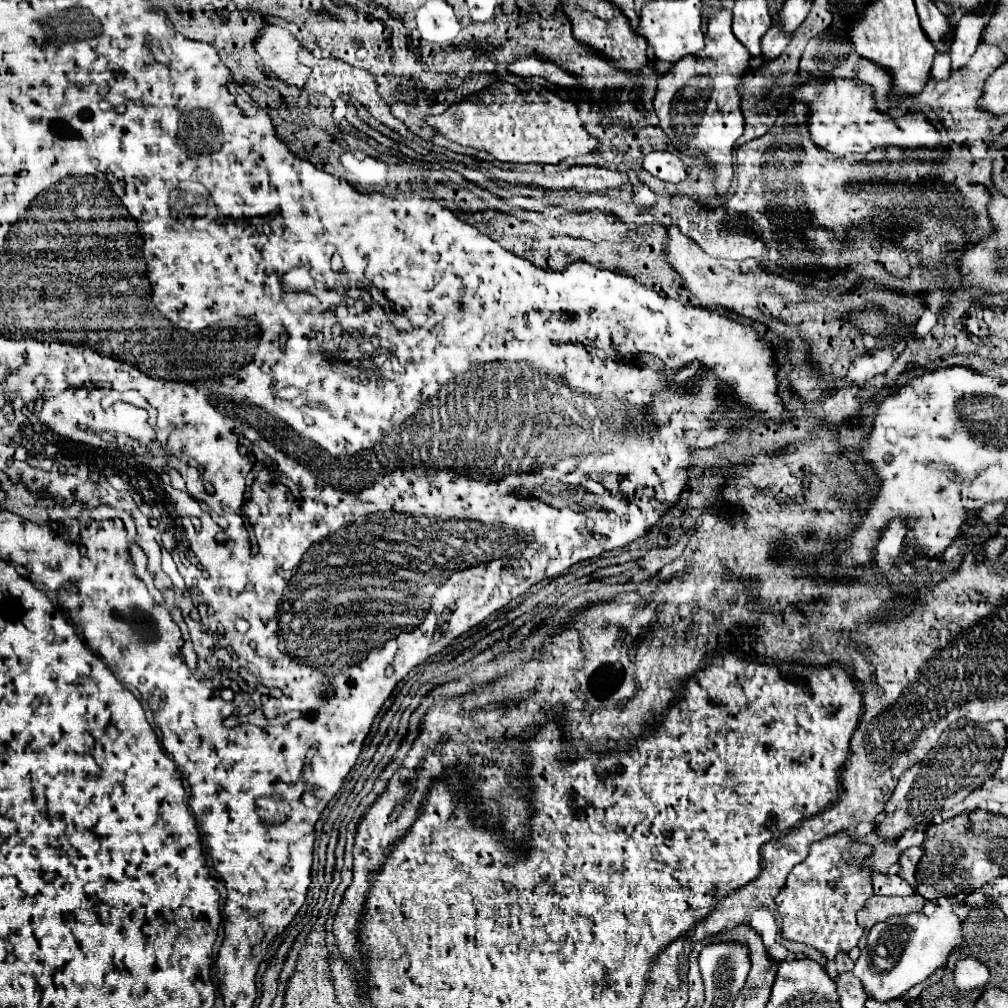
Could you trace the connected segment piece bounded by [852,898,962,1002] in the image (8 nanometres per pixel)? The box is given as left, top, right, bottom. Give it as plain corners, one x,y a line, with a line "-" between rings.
942,898
942,902
928,914
914,912
906,916
890,916
886,922
878,922
870,930
866,948
862,948
852,974
862,980
866,994
876,1002
888,1002
924,982
938,966
944,966
952,948
960,944
960,918
954,914
950,902

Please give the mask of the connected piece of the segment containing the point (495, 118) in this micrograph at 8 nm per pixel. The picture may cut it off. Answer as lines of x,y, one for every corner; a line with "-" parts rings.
504,82
504,92
502,94
490,94
484,92
480,100
472,102
458,102
452,104
444,114
438,116
428,116
426,122
440,130
446,138
462,144
462,146
472,146
478,150
490,152
496,160
500,162
548,162
556,164
560,160
566,160
568,156
576,154
588,154
598,148
598,142
584,130
584,124
580,122
576,114
576,104
568,98
558,96
556,92
538,92
536,88
530,90
530,84
506,84

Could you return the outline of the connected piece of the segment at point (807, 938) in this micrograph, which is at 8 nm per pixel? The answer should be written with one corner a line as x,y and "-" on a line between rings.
846,832
812,844
808,858
792,868
784,888
774,898
782,918
782,934
788,940
822,950
828,960
834,960
840,950
848,952
856,948
864,932
856,924
856,912
872,896
872,878
862,866
866,856
870,856
870,848
852,844

